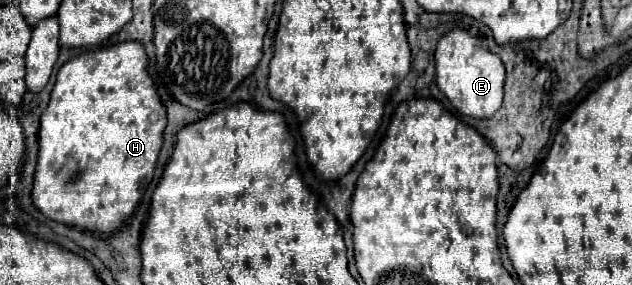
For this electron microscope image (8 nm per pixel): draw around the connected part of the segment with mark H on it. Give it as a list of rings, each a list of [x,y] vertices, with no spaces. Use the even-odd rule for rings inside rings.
[[[121,42],[121,44],[111,44],[111,46],[101,46],[101,48],[89,48],[83,52],[79,58],[75,56],[73,60],[65,62],[59,68],[55,88],[51,92],[49,104],[45,112],[41,114],[41,126],[39,126],[39,162],[37,162],[37,172],[35,172],[35,184],[33,184],[33,204],[51,220],[69,224],[69,226],[81,226],[91,232],[101,232],[101,234],[111,234],[115,232],[117,226],[125,222],[125,218],[131,218],[135,212],[145,188],[149,186],[153,178],[153,170],[157,164],[159,150],[163,146],[163,130],[165,130],[165,106],[157,96],[153,78],[149,74],[149,56],[145,52],[145,46],[139,46],[139,42]]]

